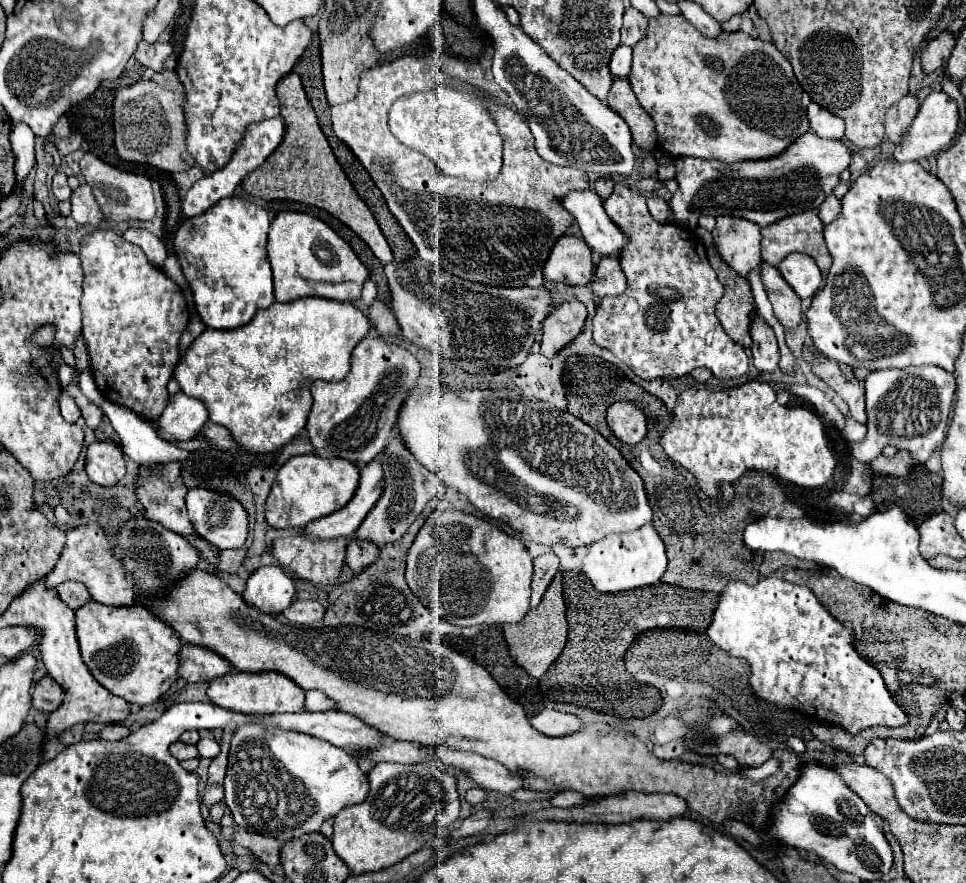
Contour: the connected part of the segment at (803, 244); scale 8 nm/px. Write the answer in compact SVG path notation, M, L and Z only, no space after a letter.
M805 211L805 213L795 213L789 217L783 217L781 221L763 227L761 237L763 237L761 239L761 257L769 265L777 267L789 253L799 251L799 253L813 257L823 273L827 273L831 267L831 255L829 255L829 251L825 247L825 239L823 239L823 223L815 211Z

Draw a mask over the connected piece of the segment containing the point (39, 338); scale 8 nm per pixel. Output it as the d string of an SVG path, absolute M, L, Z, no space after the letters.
M51 323L39 327L39 329L33 333L31 341L33 341L35 345L41 345L41 347L49 347L49 345L53 345L53 341L55 341L55 327L53 327Z

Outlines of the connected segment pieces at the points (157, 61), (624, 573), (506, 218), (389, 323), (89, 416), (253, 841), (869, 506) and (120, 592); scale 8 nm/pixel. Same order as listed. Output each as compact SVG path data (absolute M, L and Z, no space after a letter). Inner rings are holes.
M141 41L139 47L135 49L135 59L143 67L151 67L155 71L163 71L167 57L173 53L171 43L147 43Z
M645 525L631 533L611 533L587 545L587 555L583 559L583 573L601 593L617 593L647 585L659 585L665 567L667 567L665 545L653 525Z
M401 57L385 65L377 65L361 75L361 85L359 85L359 97L345 103L345 105L335 105L331 107L331 123L333 131L343 141L351 153L361 161L361 165L367 169L379 191L383 193L389 211L397 219L397 223L403 227L403 231L409 235L413 241L417 255L425 261L431 261L449 273L477 281L483 285L529 285L529 287L539 287L543 283L543 265L549 257L551 247L555 241L567 233L567 229L573 223L573 217L565 211L563 199L567 193L575 189L589 189L589 175L581 169L573 167L561 167L553 165L545 159L541 159L535 153L533 145L533 135L529 131L529 125L525 119L513 111L511 107L503 105L497 101L491 93L479 91L471 83L453 77L439 67L431 65L425 59L417 57ZM435 87L449 87L449 89L459 89L467 91L479 99L485 99L487 109L491 119L495 121L501 137L503 137L503 167L497 179L493 181L465 181L465 179L455 179L437 169L437 165L425 157L419 151L409 149L403 145L387 125L387 115L391 105L403 97L411 95L417 91L427 91Z
M383 301L373 303L373 307L369 309L369 319L379 335L395 337L399 333L399 323L397 323L395 315L391 313L391 309Z
M69 385L69 389L65 389L65 391L77 401L77 405L79 405L79 409L81 409L81 413L83 413L83 419L85 419L85 423L87 423L87 427L97 429L97 425L99 425L104 416L101 409L94 403L91 403L87 397L83 397L75 385Z
M235 831L233 841L245 849L249 849L261 863L277 865L279 863L279 841L273 837L265 837L249 831Z
M867 495L867 497L859 499L859 501L855 503L855 507L853 507L853 513L861 515L861 517L869 517L873 511L875 511L875 505L873 505L873 499L871 499L871 495Z
M83 523L67 531L67 545L61 551L61 557L55 565L55 569L47 575L47 583L51 587L57 587L63 581L81 581L91 593L93 601L99 601L103 605L115 605L115 607L129 607L135 601L135 589L131 587L131 579L127 579L121 559L113 555L115 543L107 537L105 529L99 523Z

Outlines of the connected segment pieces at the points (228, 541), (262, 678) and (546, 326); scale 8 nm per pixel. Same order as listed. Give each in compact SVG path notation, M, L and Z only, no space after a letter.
M203 487L191 489L187 493L187 511L189 511L189 519L193 523L193 529L205 541L209 541L213 547L239 549L239 547L245 545L249 517L247 517L247 511L243 509L243 505L239 501L235 501L233 497L221 495L221 493L213 493L213 491L203 489Z
M261 671L261 673L229 673L223 677L213 679L209 691L207 691L211 703L239 713L255 713L255 715L271 715L271 713L295 713L305 711L305 691L295 685L287 675L273 673L273 671Z
M573 299L557 305L553 313L543 321L541 353L545 357L555 357L565 345L569 345L585 327L587 307Z

